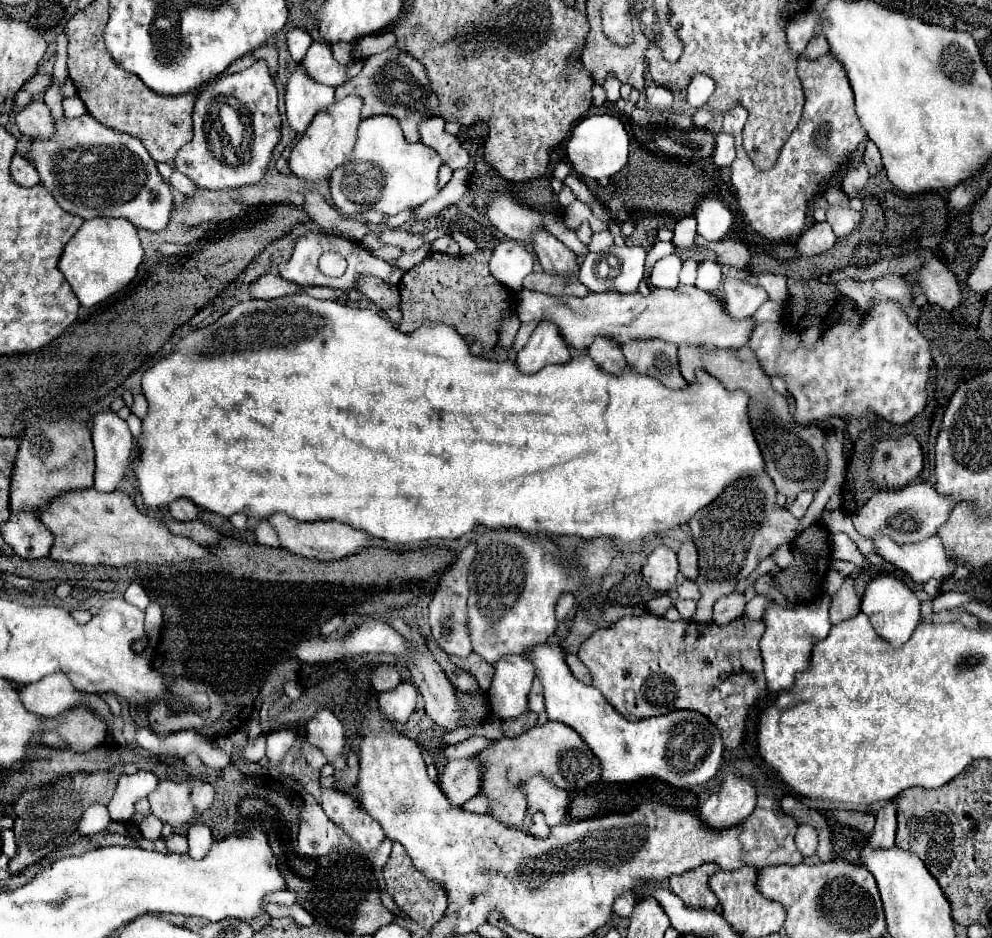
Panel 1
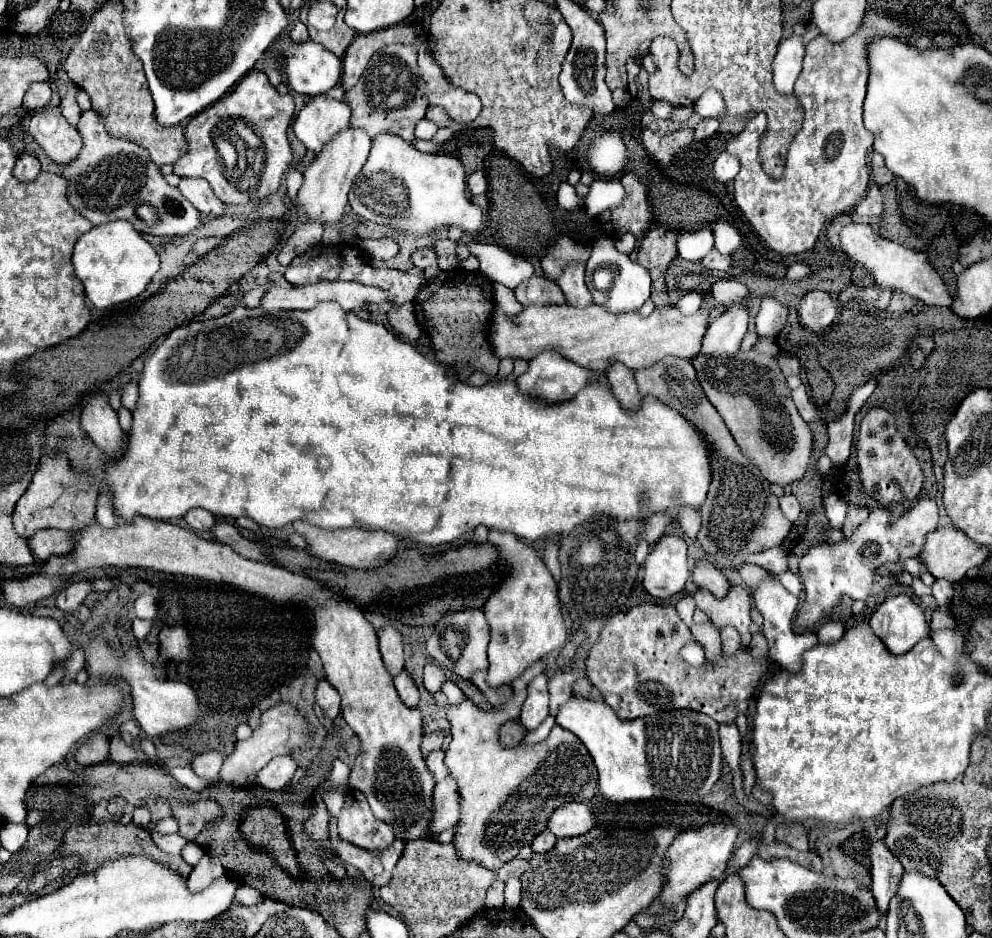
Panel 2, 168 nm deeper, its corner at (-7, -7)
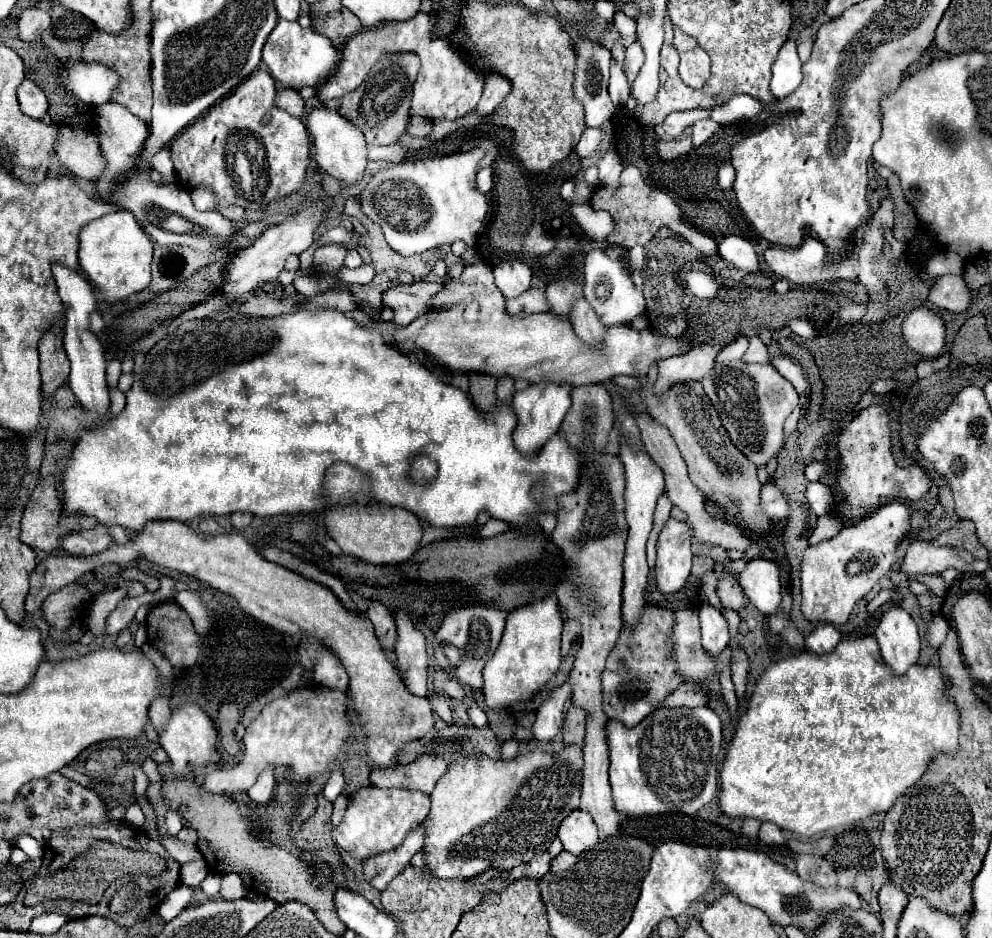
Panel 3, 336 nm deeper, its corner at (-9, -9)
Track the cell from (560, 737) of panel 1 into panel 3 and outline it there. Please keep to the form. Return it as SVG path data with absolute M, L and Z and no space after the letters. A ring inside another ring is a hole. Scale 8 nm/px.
M564 746L560 752L556 754L548 754L548 752L526 752L526 754L520 754L512 760L492 760L488 758L486 754L478 752L474 758L464 758L462 762L456 762L456 764L450 764L446 774L440 776L434 792L430 794L430 800L432 800L432 808L430 808L430 814L426 818L426 842L424 842L424 850L428 852L426 854L426 866L438 876L438 878L466 878L466 876L478 876L482 874L484 870L490 870L490 868L514 868L516 864L520 862L528 862L532 860L534 856L540 856L540 852L546 852L548 844L556 838L556 832L558 832L558 826L560 822L572 812L578 808L580 804L580 784L582 784L582 766L584 766L584 756L582 756L582 748L580 746Z

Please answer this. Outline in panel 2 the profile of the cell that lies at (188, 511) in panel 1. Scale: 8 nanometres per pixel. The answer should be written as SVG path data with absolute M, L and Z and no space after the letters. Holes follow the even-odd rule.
M190 510L186 516L184 516L186 524L198 532L208 532L214 524L216 524L216 518L214 514L210 514L208 510Z

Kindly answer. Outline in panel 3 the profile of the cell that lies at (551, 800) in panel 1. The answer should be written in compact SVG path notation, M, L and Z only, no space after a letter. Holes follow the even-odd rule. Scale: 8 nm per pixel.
M574 810L572 814L568 814L558 828L558 840L562 842L564 850L576 856L594 848L598 832L592 816L584 810Z

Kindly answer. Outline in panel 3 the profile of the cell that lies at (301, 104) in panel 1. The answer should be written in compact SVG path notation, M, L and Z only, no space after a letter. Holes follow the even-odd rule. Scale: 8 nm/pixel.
M326 106L312 108L306 114L304 122L306 122L306 130L310 132L310 136L314 140L316 164L324 172L334 176L342 186L358 184L366 170L366 140L364 140L364 134L360 132L360 128L356 124L352 124L348 118L340 116L340 112L326 108Z

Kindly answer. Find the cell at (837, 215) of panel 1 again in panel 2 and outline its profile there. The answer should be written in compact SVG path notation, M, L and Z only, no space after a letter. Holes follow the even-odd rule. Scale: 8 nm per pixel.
M850 224L840 232L840 240L842 240L842 250L848 254L850 260L854 260L856 264L864 266L870 270L874 282L882 288L894 288L900 290L916 300L922 300L928 306L944 306L950 308L952 304L952 296L946 290L942 278L938 276L938 272L928 264L928 258L924 252L914 252L904 248L898 242L886 240L882 236L878 236L876 232L870 234L870 226L868 224Z

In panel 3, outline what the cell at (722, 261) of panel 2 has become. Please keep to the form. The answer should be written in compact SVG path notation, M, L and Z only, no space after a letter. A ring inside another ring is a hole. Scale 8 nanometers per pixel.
M626 166L620 174L620 182L622 182L622 186L620 186L618 192L610 192L608 188L598 188L594 192L592 200L590 200L590 206L594 210L610 212L610 216L616 224L614 232L606 238L608 244L618 244L622 248L632 248L636 244L646 244L646 242L650 242L650 238L656 234L656 230L660 226L666 226L672 232L680 234L688 244L692 244L704 256L716 256L718 254L718 242L712 236L706 236L706 234L698 232L696 228L692 228L688 222L684 222L682 212L674 204L674 200L668 194L664 194L662 190L648 186L636 166Z

